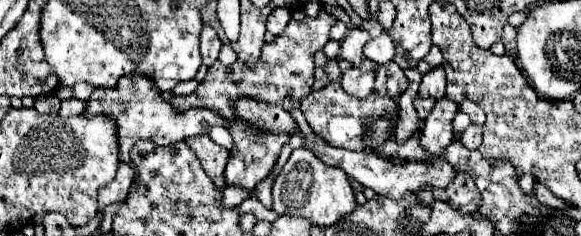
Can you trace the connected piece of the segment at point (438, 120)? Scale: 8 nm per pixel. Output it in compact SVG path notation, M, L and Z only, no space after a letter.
M443 99L437 101L434 105L431 115L425 119L423 125L423 133L421 133L421 147L427 151L427 163L439 159L445 151L445 147L449 147L453 143L453 117L457 113L457 105L451 99Z

